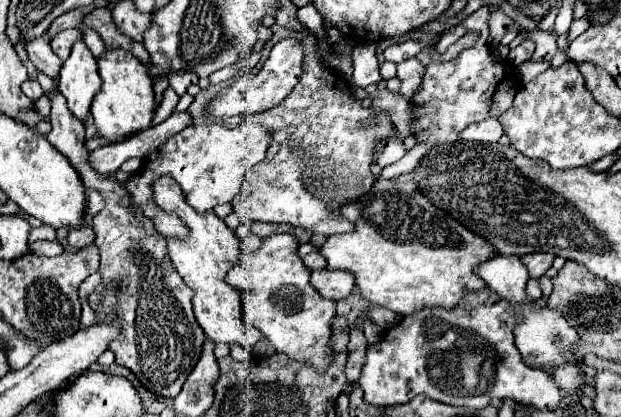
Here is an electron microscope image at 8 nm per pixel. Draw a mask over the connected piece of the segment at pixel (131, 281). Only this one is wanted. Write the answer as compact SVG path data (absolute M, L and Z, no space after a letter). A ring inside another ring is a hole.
M51 93L47 97L51 99L49 119L53 125L51 133L47 135L49 143L69 159L81 181L85 181L85 187L99 191L105 199L105 207L91 219L91 227L97 233L95 245L99 247L101 255L101 283L87 297L87 303L95 313L101 313L101 289L105 289L109 281L117 281L117 277L125 281L125 285L121 285L121 301L117 303L121 337L109 343L109 351L115 353L115 363L133 371L145 389L155 393L159 399L175 399L185 379L193 371L205 341L203 329L197 325L191 309L193 293L169 261L165 239L161 239L153 221L129 201L129 193L125 193L121 183L109 175L97 173L89 165L89 151L85 149L85 125L77 121L73 113L69 113L65 97L61 97L61 93Z

